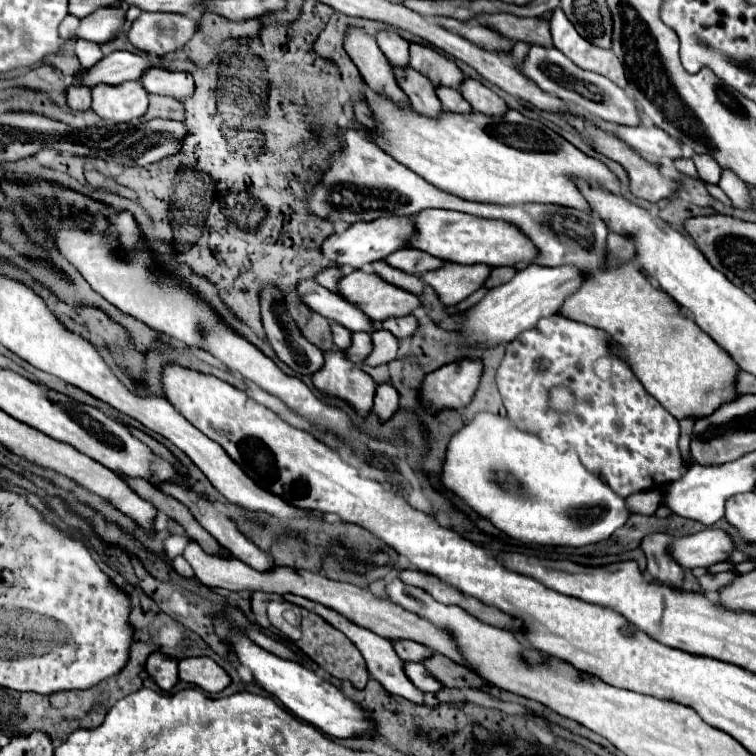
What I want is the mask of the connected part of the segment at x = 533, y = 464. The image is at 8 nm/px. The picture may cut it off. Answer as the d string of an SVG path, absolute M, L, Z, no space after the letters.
M478 411L448 443L446 459L440 471L440 483L446 491L460 497L478 517L488 519L504 535L526 545L548 547L584 547L608 539L620 529L630 511L620 495L616 495L604 479L588 471L574 449L560 453L556 447L544 443L538 435L520 431L506 417Z

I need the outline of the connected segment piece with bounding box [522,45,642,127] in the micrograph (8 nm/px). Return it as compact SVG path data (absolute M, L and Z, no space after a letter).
M532 45L532 51L522 65L522 73L528 79L532 79L542 91L550 95L558 95L562 101L574 103L576 107L590 113L592 117L598 117L602 121L616 123L616 125L626 125L626 127L638 127L642 123L634 99L630 99L622 87L618 87L616 83L612 83L602 75L574 67L574 63L570 63L570 59L566 59L566 55L562 55L554 47Z

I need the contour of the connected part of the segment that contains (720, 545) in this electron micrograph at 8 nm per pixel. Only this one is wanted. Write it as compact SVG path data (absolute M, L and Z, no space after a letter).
M704 529L700 533L674 539L668 545L668 555L684 569L708 567L724 561L734 551L732 539L718 529Z

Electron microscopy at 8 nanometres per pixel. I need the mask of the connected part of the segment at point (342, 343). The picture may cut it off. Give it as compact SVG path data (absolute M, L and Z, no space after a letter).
M330 323L330 327L332 327L332 341L334 341L336 349L344 351L346 347L350 347L350 335L352 333L346 331L346 327L342 327L338 323Z

